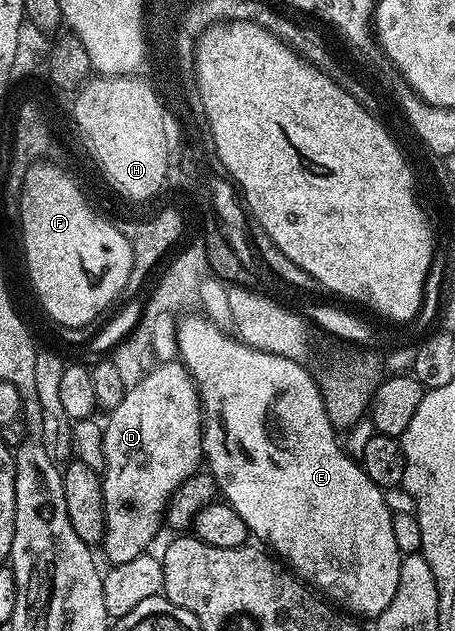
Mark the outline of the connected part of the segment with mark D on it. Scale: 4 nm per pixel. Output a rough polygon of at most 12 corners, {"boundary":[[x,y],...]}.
{"boundary":[[160,362],[103,429],[101,549],[148,553],[200,469],[203,404]]}

